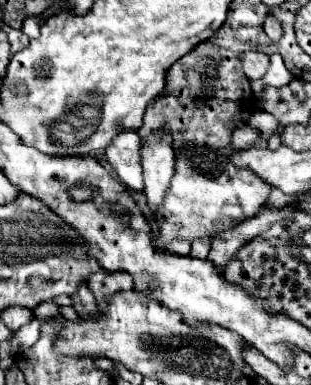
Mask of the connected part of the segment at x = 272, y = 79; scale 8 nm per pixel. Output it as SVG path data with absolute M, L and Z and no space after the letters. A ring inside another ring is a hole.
M271 54L271 64L269 64L269 72L261 78L261 80L253 80L251 82L251 88L255 94L263 92L267 86L273 86L273 88L281 88L285 84L289 84L293 80L293 76L289 76L289 70L285 68L281 56L277 54Z

